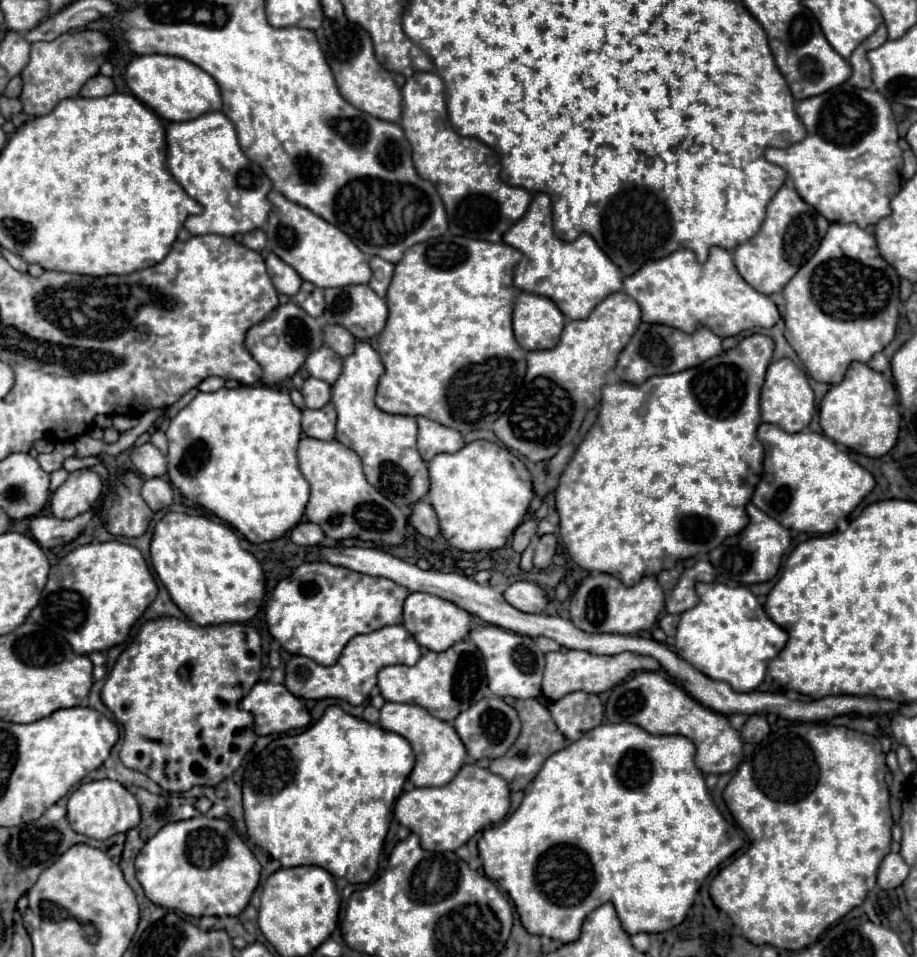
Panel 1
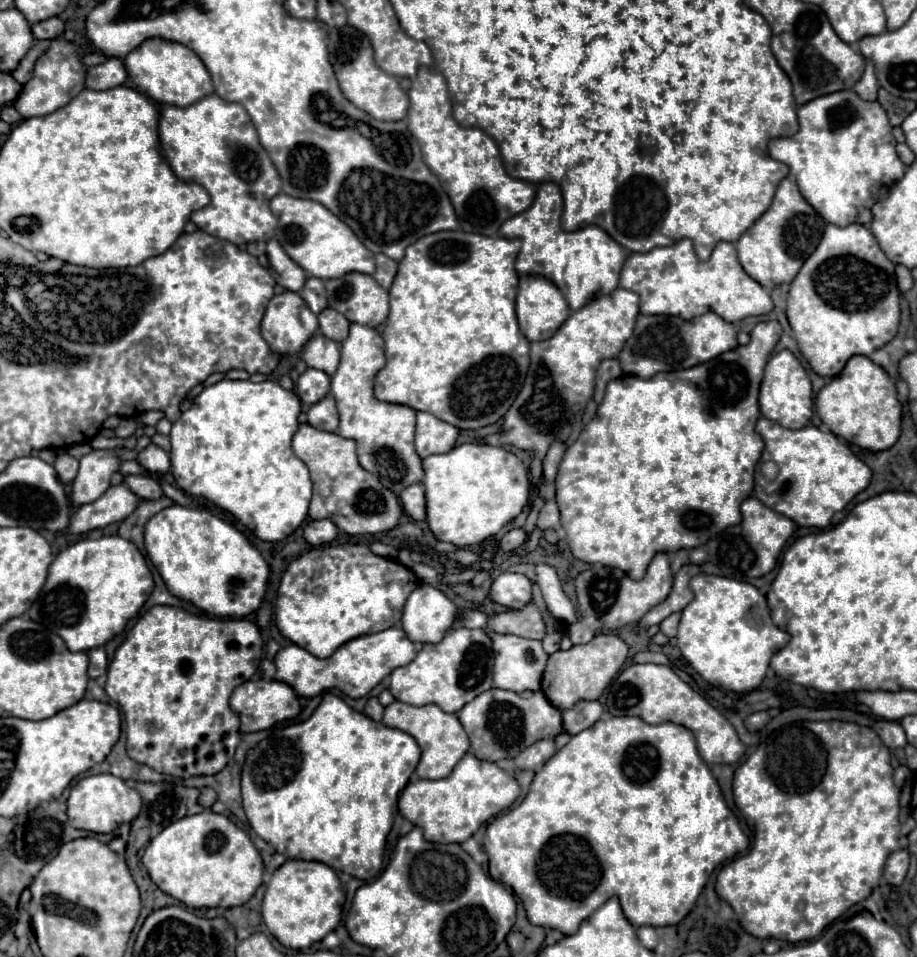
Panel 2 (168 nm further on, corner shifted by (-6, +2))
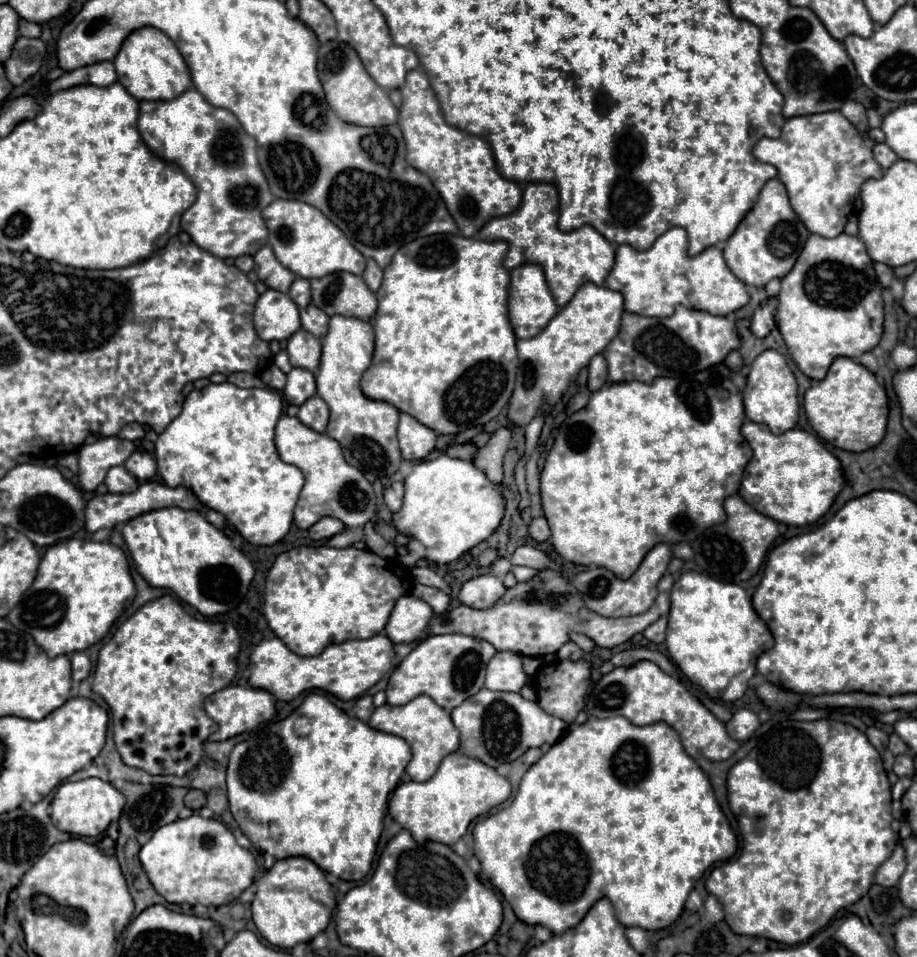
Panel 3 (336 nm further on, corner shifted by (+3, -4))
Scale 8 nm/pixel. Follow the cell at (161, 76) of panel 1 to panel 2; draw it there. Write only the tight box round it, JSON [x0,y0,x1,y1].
[124,38,214,106]

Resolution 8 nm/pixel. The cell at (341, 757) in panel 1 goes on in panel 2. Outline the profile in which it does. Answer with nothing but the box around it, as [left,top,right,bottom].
[242,692,420,881]

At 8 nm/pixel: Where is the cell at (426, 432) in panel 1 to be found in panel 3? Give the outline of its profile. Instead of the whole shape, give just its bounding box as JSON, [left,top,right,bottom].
[397,414,437,460]

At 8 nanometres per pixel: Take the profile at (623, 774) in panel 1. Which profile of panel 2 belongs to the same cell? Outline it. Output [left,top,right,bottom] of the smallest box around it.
[484,716,748,934]

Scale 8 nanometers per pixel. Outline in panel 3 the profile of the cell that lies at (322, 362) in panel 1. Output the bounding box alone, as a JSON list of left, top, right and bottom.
[287,330,319,372]

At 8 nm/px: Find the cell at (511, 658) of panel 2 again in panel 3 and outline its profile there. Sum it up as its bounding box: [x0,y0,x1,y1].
[487,652,529,692]

